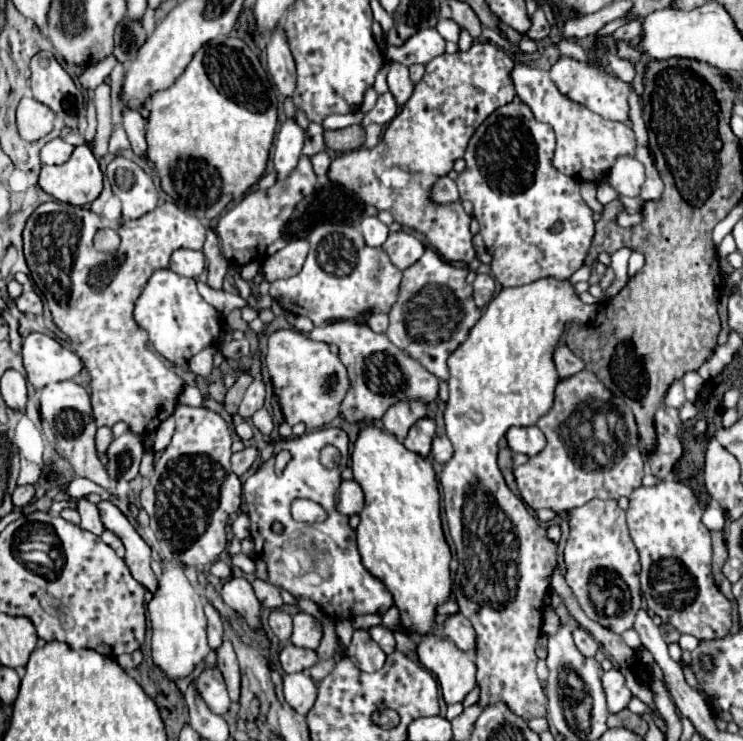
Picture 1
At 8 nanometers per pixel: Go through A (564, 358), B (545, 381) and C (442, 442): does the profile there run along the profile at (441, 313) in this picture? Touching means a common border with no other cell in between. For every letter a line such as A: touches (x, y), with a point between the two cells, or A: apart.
A: apart
B: touches (461, 343)
C: apart

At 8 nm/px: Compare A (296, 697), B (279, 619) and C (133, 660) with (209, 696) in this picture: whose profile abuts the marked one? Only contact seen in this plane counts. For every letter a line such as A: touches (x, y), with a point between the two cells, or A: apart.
A: apart
B: apart
C: apart

